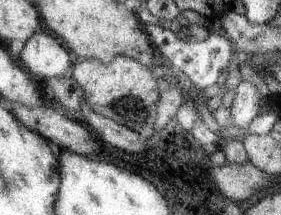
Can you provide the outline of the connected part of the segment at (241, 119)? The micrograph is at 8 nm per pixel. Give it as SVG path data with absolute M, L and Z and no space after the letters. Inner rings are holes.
M242 80L235 89L236 97L231 105L232 126L248 125L261 109L261 95L254 83Z

